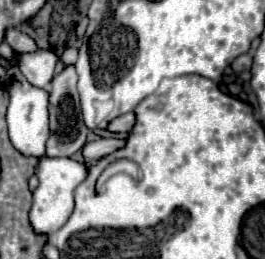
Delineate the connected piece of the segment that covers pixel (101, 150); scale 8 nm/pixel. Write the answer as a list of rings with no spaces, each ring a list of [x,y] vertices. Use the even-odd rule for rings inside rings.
[[[109,136],[109,138],[97,138],[97,140],[93,140],[93,142],[87,142],[87,144],[83,146],[85,164],[91,168],[97,160],[101,160],[101,156],[113,154],[115,150],[125,148],[125,144],[127,144],[125,138],[115,138],[115,136]]]

